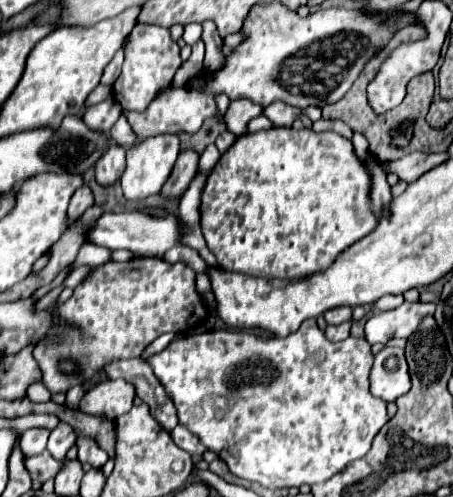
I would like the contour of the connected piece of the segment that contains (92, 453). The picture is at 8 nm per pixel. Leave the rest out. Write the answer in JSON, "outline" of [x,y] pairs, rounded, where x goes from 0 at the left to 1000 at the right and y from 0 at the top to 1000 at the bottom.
{"outline":[[[174,881],[170,885],[174,897],[174,926],[188,934],[201,934],[205,942],[223,942],[236,930],[236,909],[227,909],[227,901],[214,897],[214,889],[205,881]]]}

